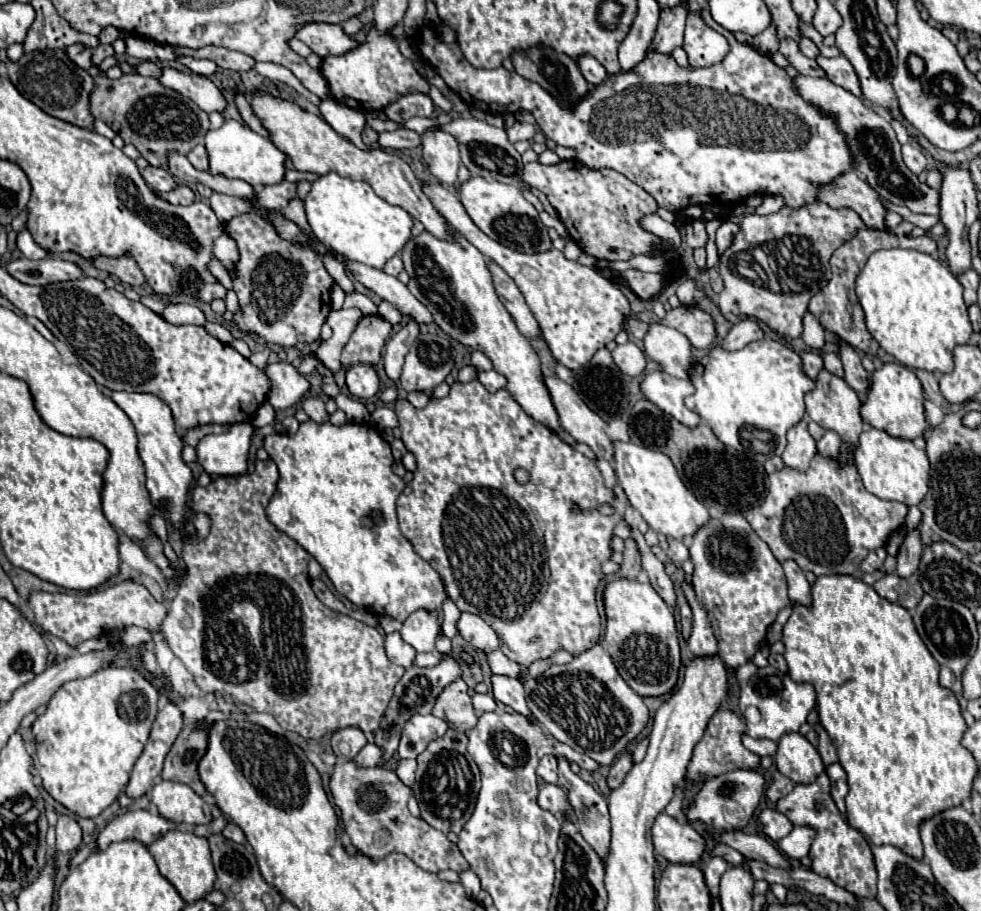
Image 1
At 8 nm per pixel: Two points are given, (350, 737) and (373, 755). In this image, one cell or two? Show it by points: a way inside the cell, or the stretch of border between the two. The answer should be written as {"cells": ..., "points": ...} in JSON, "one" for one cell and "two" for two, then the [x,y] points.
{"cells":"two","points":[[353,761],[353,758],[355,758],[355,756],[357,756],[357,754],[370,741]]}

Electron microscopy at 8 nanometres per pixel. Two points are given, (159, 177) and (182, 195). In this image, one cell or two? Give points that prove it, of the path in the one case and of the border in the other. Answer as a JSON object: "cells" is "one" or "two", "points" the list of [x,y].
{"cells":"two","points":[[156,192],[167,193],[176,190],[179,184]]}

